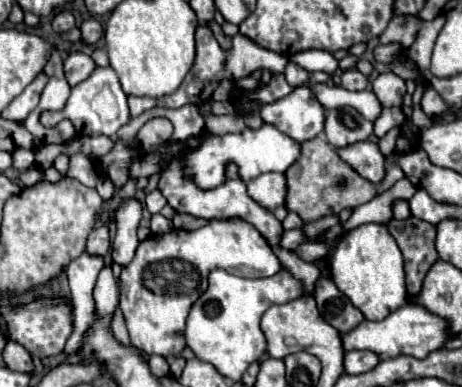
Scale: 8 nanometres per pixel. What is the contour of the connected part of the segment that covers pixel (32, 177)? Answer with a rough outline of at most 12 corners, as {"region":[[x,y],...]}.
{"region":[[38,168],[20,174],[22,188],[34,186],[42,178]]}

